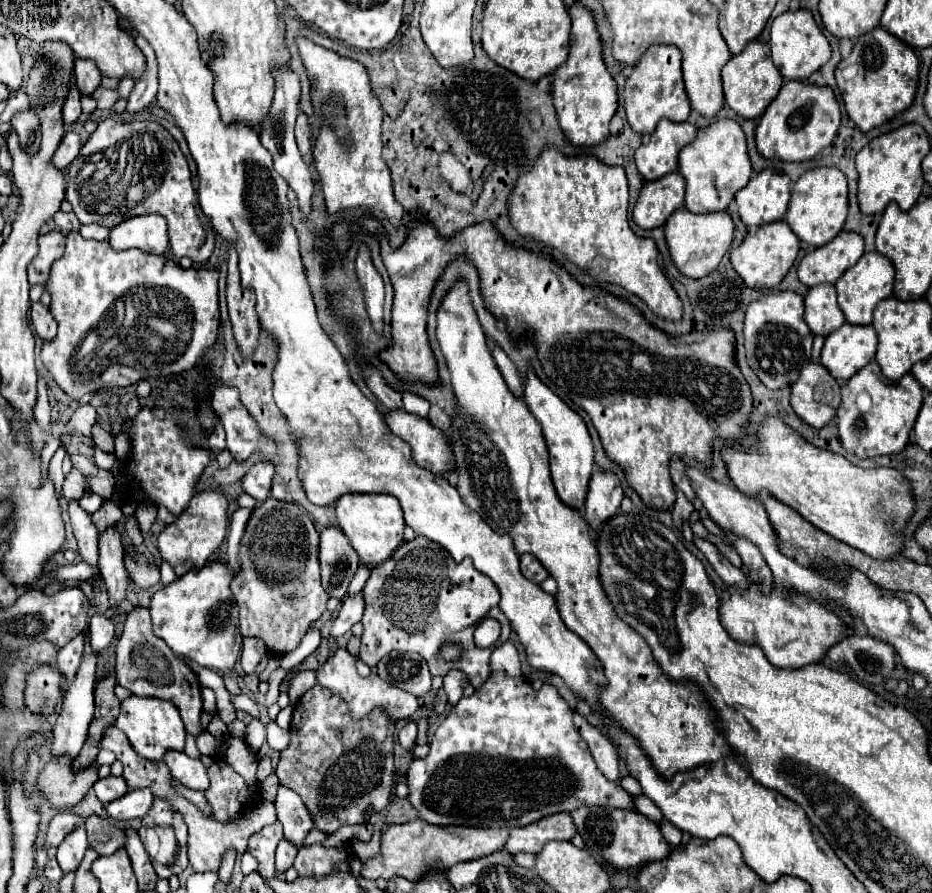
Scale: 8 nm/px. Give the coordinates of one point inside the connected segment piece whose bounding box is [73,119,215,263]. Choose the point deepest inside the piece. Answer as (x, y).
(162, 184)

